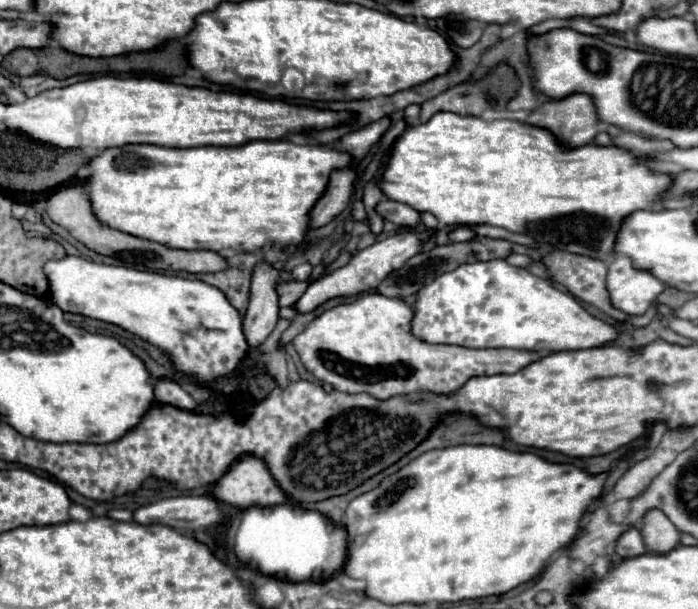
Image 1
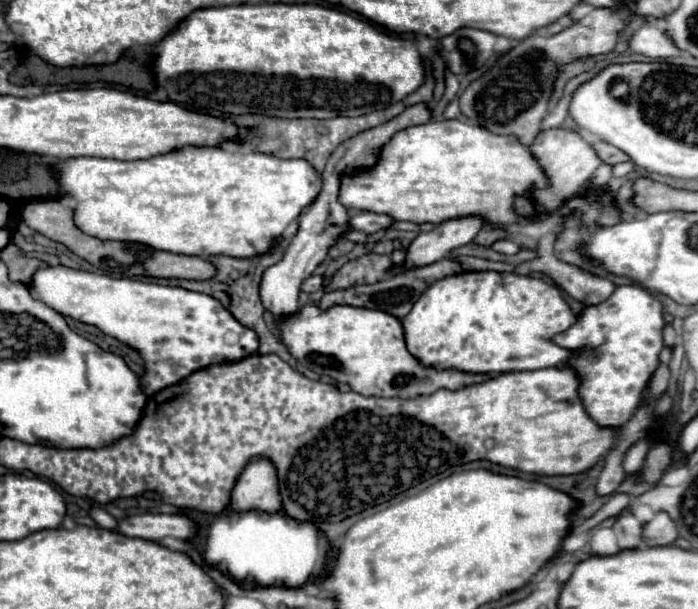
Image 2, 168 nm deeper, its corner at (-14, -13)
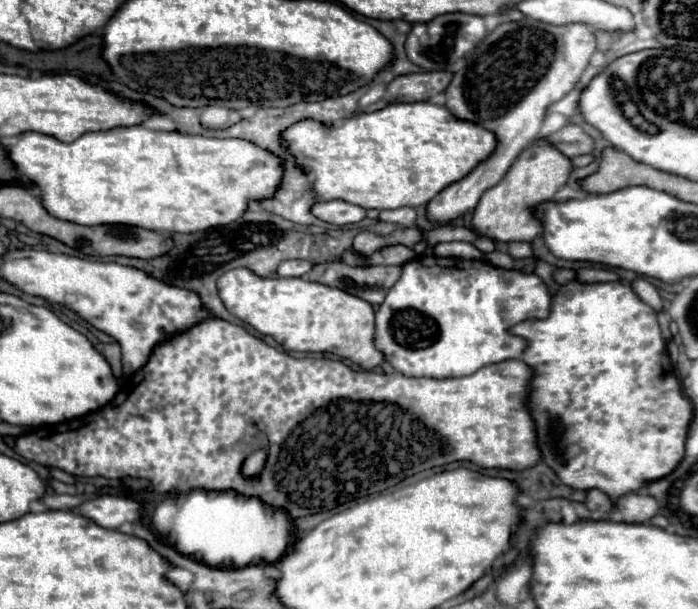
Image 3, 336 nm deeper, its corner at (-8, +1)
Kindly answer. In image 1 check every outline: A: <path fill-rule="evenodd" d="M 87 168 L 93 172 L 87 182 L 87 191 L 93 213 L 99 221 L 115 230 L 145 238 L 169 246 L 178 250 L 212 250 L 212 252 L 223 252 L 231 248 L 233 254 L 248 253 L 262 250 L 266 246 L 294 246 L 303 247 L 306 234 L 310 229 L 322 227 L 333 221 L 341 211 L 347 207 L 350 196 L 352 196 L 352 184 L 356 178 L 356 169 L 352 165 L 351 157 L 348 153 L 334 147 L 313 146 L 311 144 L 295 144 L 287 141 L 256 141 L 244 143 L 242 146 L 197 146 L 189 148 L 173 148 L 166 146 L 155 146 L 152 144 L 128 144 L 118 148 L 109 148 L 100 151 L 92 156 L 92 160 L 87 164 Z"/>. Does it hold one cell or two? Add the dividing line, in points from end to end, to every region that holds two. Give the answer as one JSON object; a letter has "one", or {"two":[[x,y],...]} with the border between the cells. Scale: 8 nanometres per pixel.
{"A":{"two":[[352,165],[337,167],[329,174],[328,185],[309,211],[310,228]]}}

